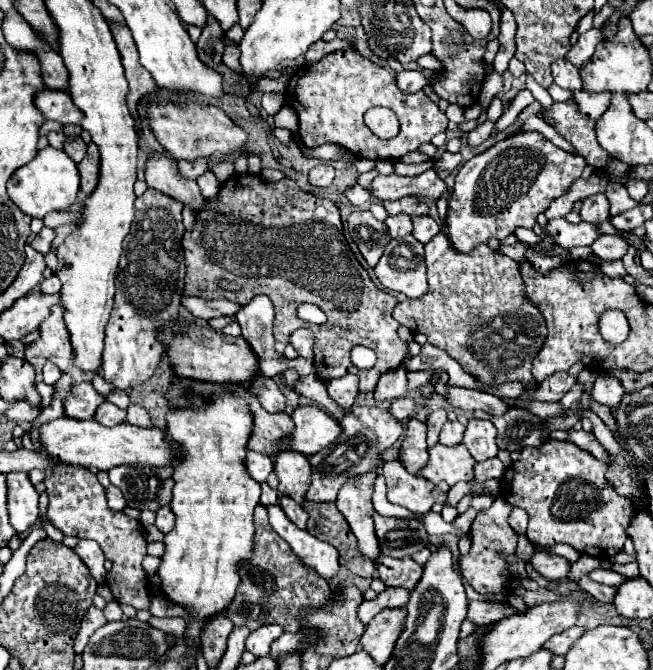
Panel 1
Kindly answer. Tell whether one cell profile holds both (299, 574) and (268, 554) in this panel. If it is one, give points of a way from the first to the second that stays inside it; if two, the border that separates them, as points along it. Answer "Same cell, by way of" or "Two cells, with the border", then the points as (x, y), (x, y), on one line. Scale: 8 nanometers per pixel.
Same cell, by way of (264, 565)

